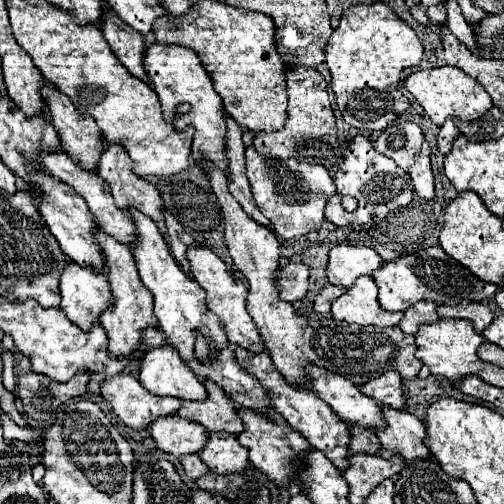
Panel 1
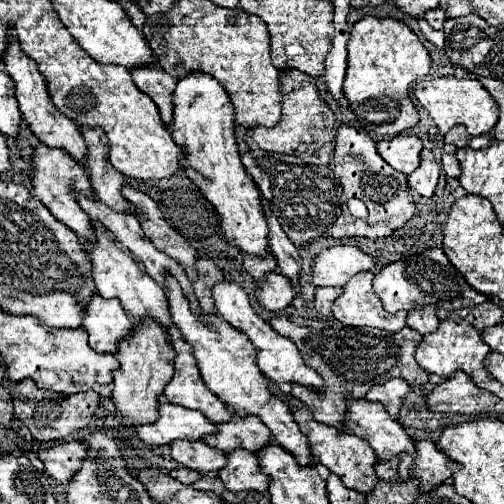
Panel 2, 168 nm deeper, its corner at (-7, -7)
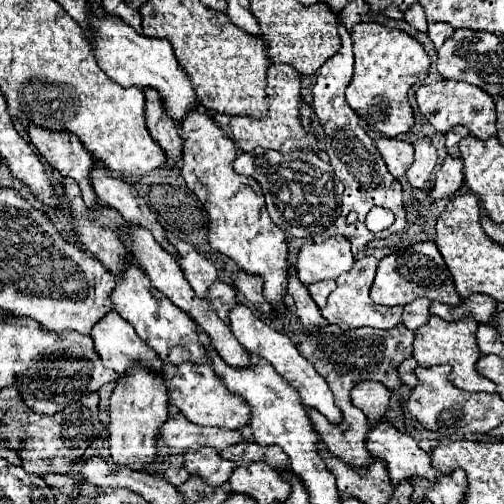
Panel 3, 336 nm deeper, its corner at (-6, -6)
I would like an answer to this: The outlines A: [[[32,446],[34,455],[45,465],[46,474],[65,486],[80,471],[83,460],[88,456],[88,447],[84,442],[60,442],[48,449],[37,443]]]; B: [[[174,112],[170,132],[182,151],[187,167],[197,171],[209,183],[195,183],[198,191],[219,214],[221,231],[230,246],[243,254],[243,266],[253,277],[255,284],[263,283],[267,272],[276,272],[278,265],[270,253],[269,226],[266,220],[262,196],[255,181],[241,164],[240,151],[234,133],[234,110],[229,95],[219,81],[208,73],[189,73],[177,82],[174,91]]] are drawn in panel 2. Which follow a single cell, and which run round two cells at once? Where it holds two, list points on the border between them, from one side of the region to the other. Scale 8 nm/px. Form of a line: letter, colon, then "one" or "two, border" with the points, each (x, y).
A: one
B: two, border (269, 251), (266, 255), (262, 256), (243, 254)

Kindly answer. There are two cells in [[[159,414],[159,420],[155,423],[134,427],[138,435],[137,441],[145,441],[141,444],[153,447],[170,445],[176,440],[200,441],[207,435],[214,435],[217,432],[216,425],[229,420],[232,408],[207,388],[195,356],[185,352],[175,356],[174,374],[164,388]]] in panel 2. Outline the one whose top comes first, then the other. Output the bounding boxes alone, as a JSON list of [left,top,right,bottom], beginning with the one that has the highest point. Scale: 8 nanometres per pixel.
[[163,352,232,426],[134,400,217,447]]

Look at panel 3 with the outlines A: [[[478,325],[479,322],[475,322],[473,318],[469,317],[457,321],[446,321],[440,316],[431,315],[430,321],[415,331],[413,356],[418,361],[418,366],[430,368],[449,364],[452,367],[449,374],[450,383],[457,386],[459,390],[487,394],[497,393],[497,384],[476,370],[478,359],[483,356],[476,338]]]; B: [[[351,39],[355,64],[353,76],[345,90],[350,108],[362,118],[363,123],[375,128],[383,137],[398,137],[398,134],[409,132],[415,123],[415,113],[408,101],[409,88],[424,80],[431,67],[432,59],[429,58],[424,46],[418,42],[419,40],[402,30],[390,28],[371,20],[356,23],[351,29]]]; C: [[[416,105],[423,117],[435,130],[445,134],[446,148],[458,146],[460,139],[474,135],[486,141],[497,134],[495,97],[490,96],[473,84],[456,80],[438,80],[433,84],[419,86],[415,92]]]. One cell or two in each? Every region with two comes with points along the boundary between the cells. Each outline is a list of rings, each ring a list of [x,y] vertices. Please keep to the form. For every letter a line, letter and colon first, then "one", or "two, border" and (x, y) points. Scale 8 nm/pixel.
A: one
B: one
C: two, border (444, 133), (453, 125), (461, 124), (471, 134)

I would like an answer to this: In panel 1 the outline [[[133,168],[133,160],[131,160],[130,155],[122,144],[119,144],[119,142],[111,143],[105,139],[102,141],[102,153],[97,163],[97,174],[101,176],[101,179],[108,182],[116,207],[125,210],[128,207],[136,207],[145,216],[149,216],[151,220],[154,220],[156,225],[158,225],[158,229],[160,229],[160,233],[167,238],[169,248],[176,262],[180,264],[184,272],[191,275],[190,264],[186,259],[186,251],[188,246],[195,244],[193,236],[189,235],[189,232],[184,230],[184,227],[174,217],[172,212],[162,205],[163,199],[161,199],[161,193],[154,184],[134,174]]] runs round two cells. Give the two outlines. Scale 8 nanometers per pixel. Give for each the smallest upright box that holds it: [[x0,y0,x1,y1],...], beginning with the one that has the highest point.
[[97,139,166,235],[162,206,195,275]]

